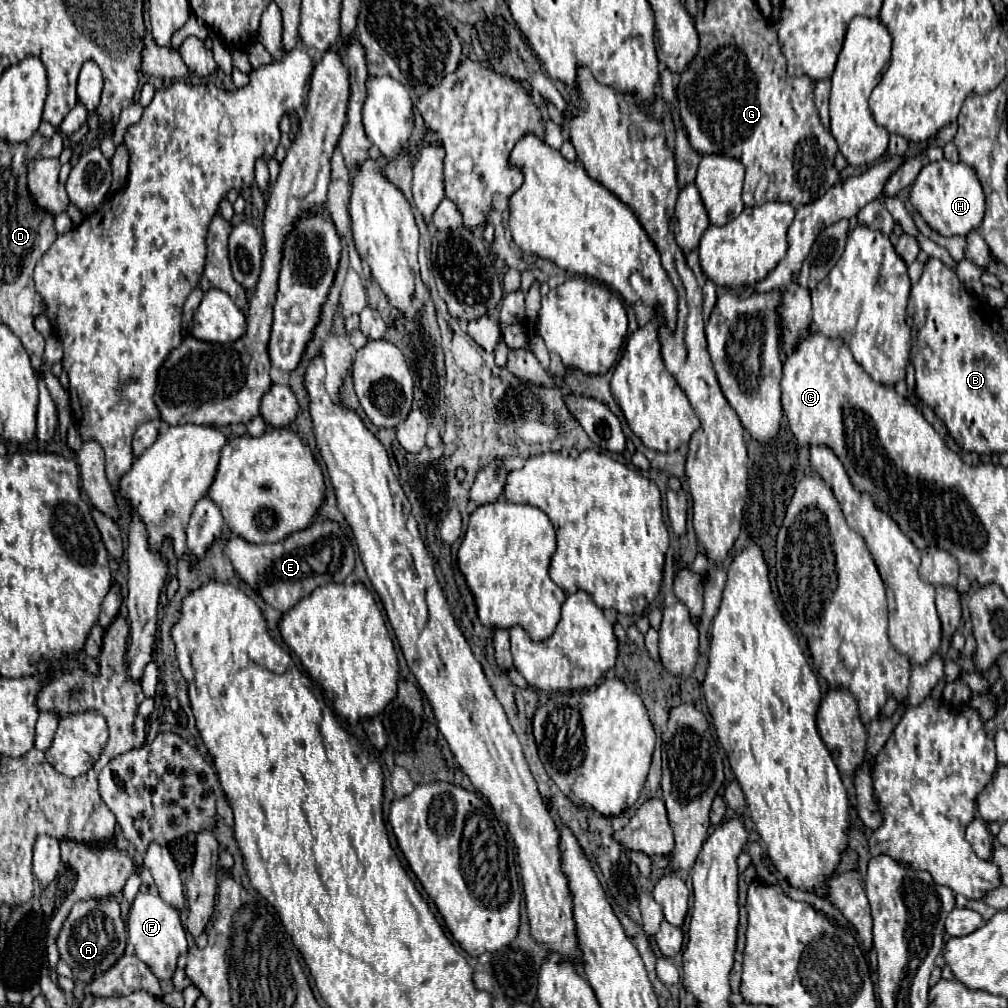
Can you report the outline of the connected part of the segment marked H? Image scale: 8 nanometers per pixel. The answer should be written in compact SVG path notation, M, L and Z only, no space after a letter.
M927 162L911 186L909 200L923 220L941 236L967 236L981 224L985 214L985 196L977 174L971 166L961 162Z

